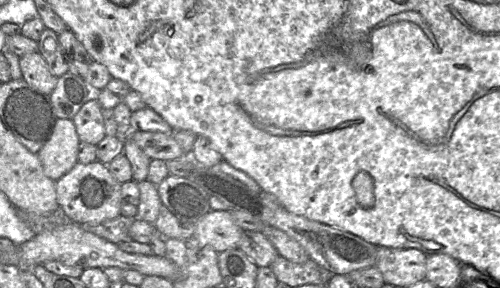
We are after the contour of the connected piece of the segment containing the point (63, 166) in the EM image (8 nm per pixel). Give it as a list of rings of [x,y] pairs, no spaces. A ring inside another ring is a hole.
[[[56,118],[50,138],[37,152],[44,174],[57,181],[78,162],[80,139],[72,119]]]

